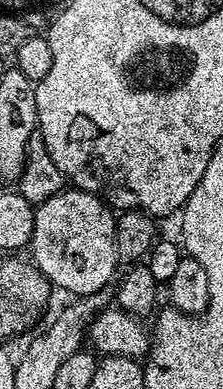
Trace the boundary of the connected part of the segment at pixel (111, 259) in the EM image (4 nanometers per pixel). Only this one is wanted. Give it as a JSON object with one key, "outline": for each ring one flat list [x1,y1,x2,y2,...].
{"outline":[[64,187,57,195,34,206,34,211,29,257,35,268,46,275,47,280,56,290,64,289,65,292,71,293,67,295,75,297,88,297,90,293,104,292,116,280,115,268,120,268,121,265,115,242,116,214,113,212,112,206,108,205,102,197,87,193,83,189]]}

